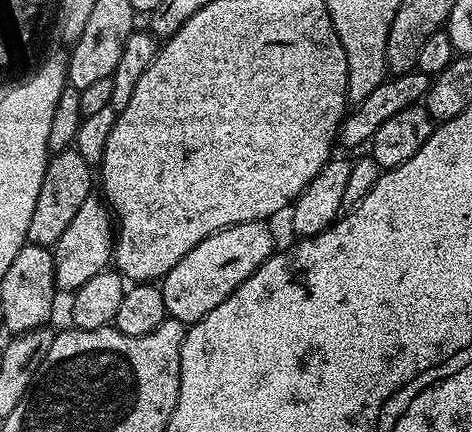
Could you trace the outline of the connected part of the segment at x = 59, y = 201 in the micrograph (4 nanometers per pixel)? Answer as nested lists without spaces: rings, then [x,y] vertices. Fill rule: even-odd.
[[[66,147],[54,152],[45,163],[43,183],[39,187],[39,199],[35,199],[35,211],[31,214],[31,224],[27,226],[26,242],[31,245],[52,247],[57,244],[59,235],[67,231],[71,219],[75,219],[79,207],[87,203],[87,199],[95,189],[94,166],[77,153],[76,148]]]

